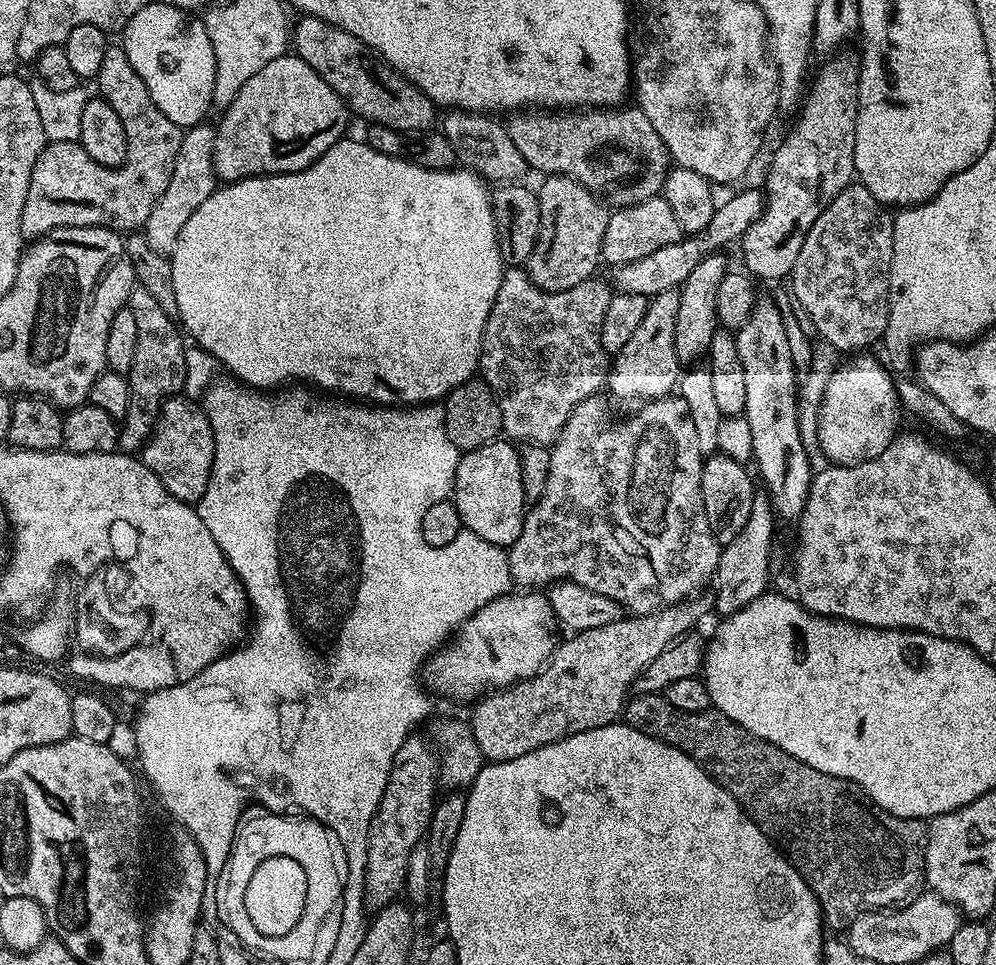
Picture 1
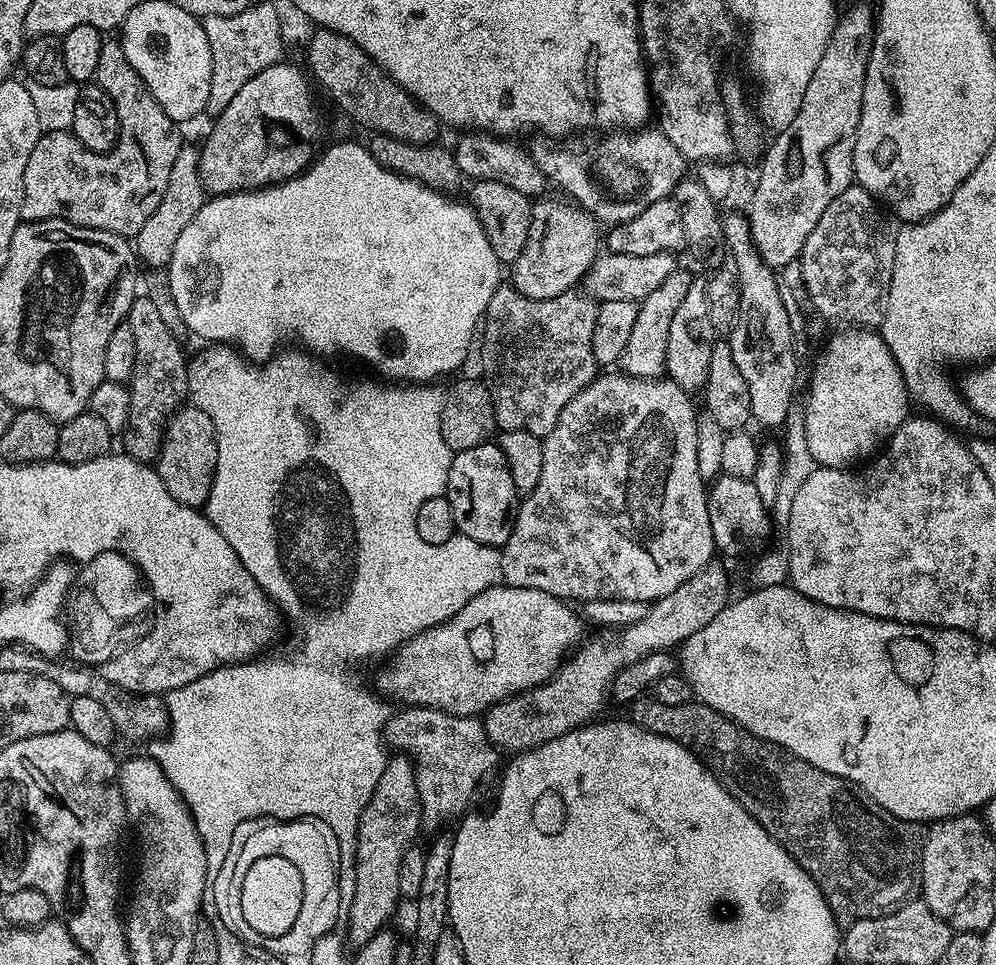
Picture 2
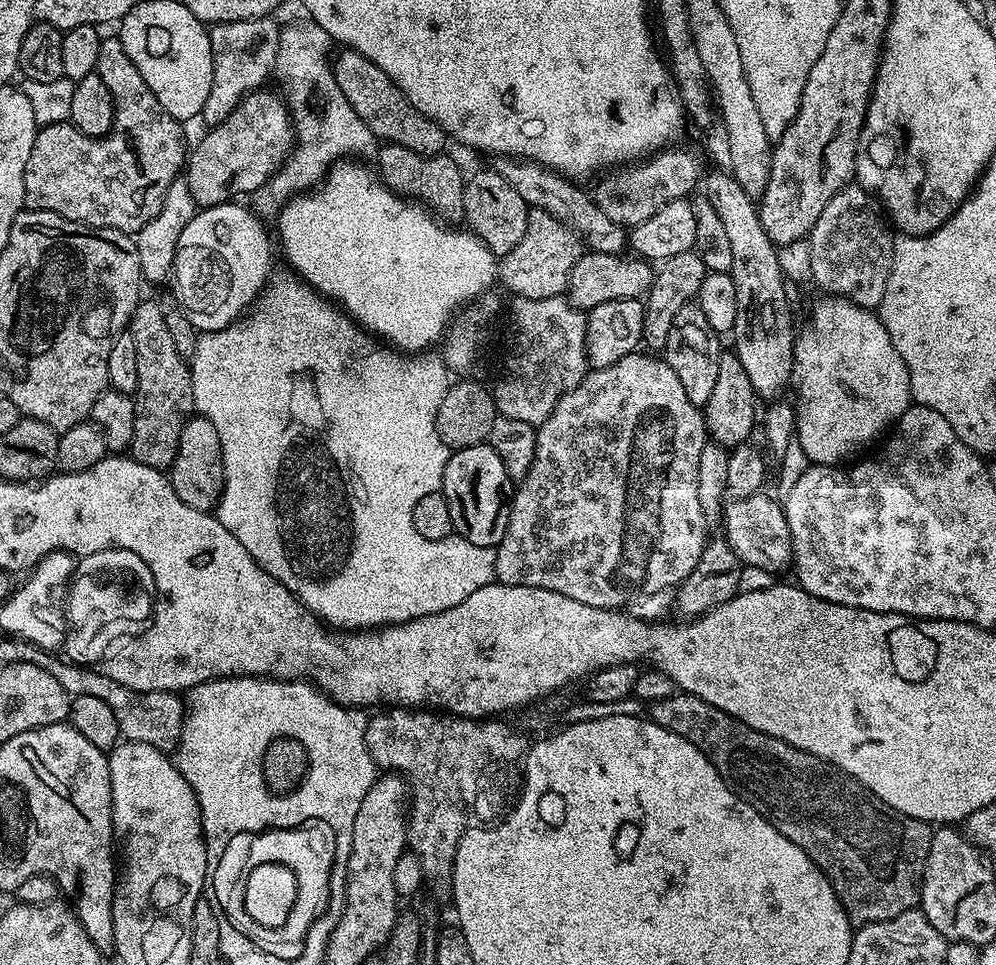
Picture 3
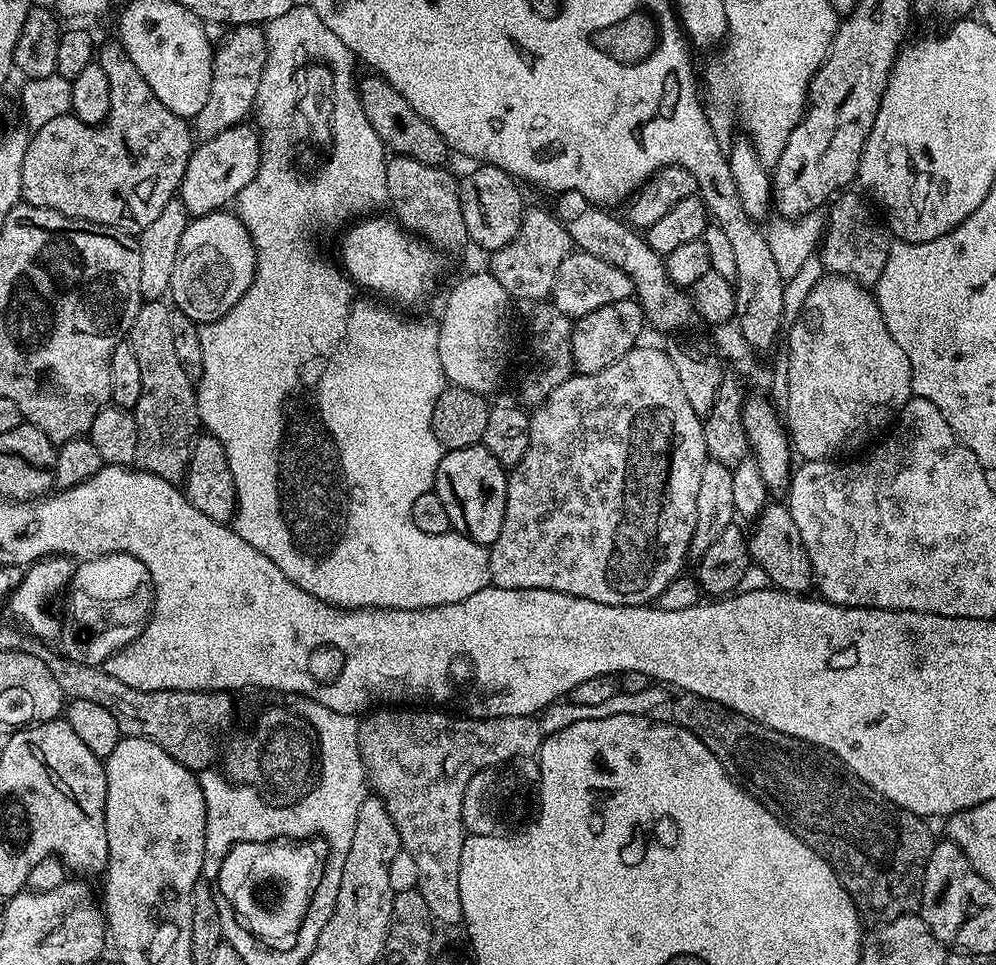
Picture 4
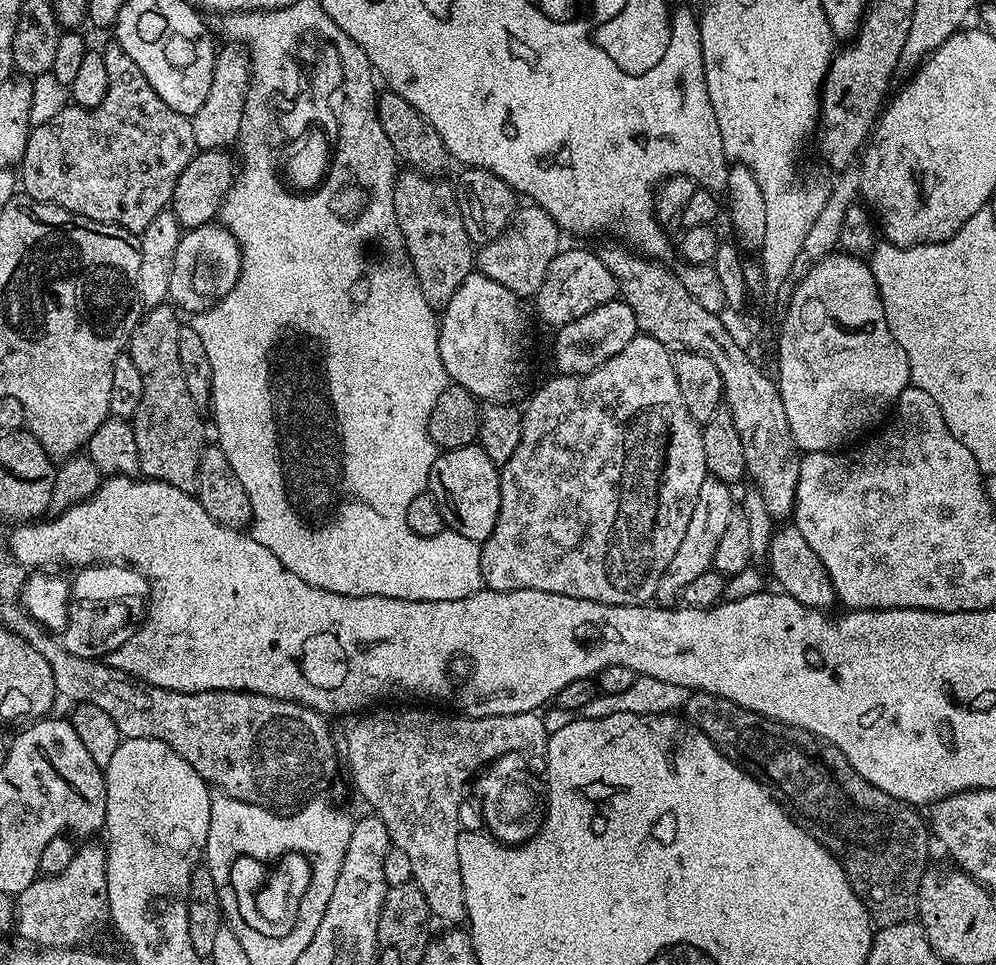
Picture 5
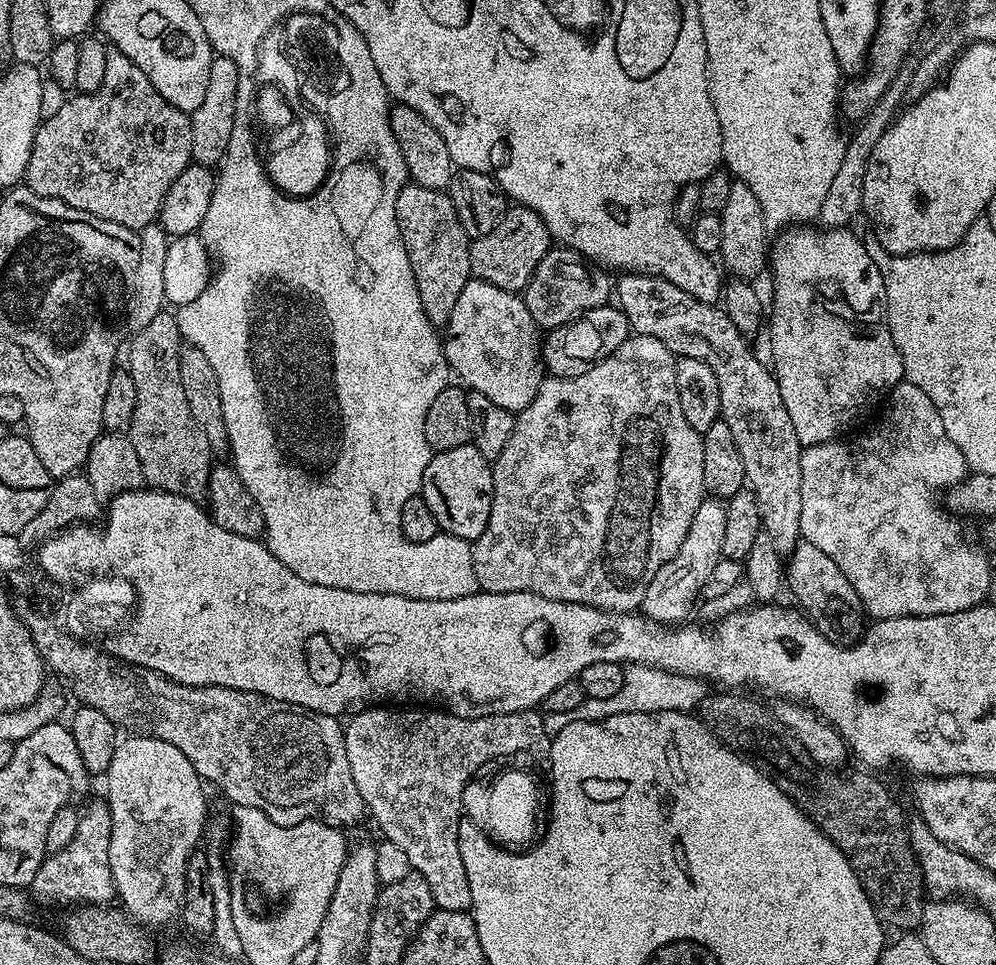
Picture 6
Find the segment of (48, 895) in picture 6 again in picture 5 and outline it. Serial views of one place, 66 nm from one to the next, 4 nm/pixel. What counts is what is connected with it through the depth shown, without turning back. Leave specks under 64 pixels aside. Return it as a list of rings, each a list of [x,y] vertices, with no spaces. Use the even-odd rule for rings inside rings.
[[[88,842],[88,844],[83,848],[83,846],[77,847],[74,858],[70,858],[70,866],[66,866],[66,870],[62,870],[62,874],[57,876],[45,876],[41,875],[39,878],[33,880],[30,886],[26,886],[26,890],[22,890],[19,896],[15,897],[14,903],[16,905],[16,915],[14,917],[14,932],[17,932],[24,940],[29,940],[29,945],[39,946],[41,949],[45,948],[73,948],[83,945],[80,944],[100,923],[105,923],[108,920],[108,895],[106,894],[106,852],[103,847],[100,848],[96,842]]]

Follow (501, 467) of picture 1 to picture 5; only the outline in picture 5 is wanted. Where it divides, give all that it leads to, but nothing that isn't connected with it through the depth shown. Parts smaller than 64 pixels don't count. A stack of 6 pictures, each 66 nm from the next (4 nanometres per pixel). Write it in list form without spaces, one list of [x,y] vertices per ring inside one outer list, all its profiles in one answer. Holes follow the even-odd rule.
[[[479,443],[441,451],[430,470],[427,491],[438,502],[438,510],[442,510],[442,518],[451,531],[477,542],[490,538],[494,522],[498,522],[500,470]]]

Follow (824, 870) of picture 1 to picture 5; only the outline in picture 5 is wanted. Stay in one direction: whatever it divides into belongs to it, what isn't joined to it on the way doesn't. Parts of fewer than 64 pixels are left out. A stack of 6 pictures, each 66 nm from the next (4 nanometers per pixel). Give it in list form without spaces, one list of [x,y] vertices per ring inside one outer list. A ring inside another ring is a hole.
[[[693,691],[682,712],[688,723],[702,730],[702,734],[706,734],[710,742],[714,742],[714,746],[723,756],[736,761],[745,772],[757,772],[759,779],[783,801],[789,813],[836,858],[843,866],[850,886],[868,907],[868,915],[877,925],[901,924],[917,915],[918,890],[924,873],[930,867],[930,828],[925,817],[923,820],[913,805],[903,804],[898,798],[878,790],[878,786],[866,782],[866,778],[862,778],[862,774],[858,774],[854,766],[850,766],[848,759],[838,749],[812,737],[801,728],[777,724],[775,720],[767,720],[765,716],[709,692]]]

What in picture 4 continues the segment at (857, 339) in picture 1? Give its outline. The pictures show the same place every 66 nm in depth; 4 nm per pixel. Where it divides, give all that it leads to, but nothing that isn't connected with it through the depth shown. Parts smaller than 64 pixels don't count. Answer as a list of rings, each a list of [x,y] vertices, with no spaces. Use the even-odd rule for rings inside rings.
[[[852,190],[845,191],[831,205],[833,208],[827,209],[826,227],[818,248],[818,257],[829,273],[848,276],[865,286],[875,286],[882,274],[882,266],[886,266],[890,236],[877,213],[870,207],[869,201],[863,195],[860,196],[855,196]]]

